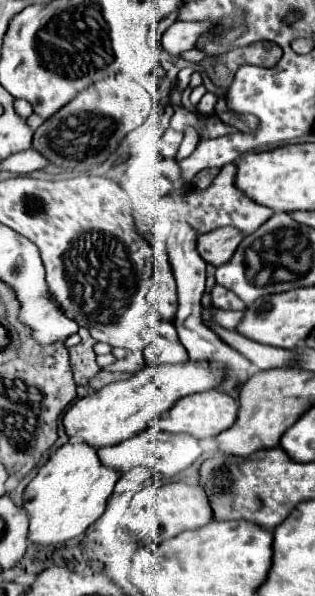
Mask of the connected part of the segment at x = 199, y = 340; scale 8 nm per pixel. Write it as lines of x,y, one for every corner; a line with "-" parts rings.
174,222
174,228
168,234
168,238
166,238
166,252
168,252
170,266
172,266
172,274
174,274
176,284
178,284
178,304
180,304
174,326
178,330
178,338
180,338
182,346
188,350
190,360
216,360
216,362
224,362
228,366
228,370
230,370
224,384
234,388
234,386
240,386
240,384
246,382
250,362
246,358
242,358
236,350
226,346
200,320
200,314
202,314
200,298
204,294
204,270
206,270
206,262
200,258
200,254
196,250
196,238
198,238
198,232
192,226
184,224
184,222

